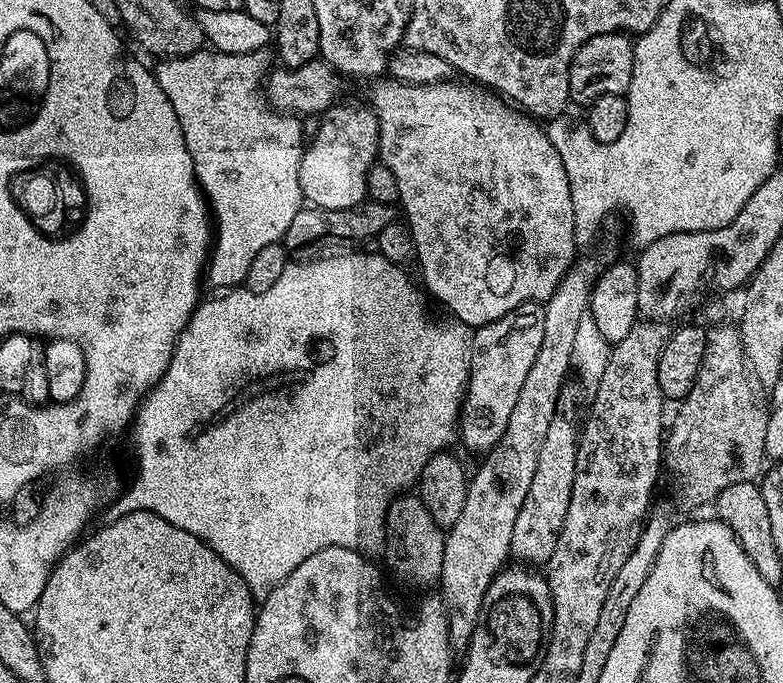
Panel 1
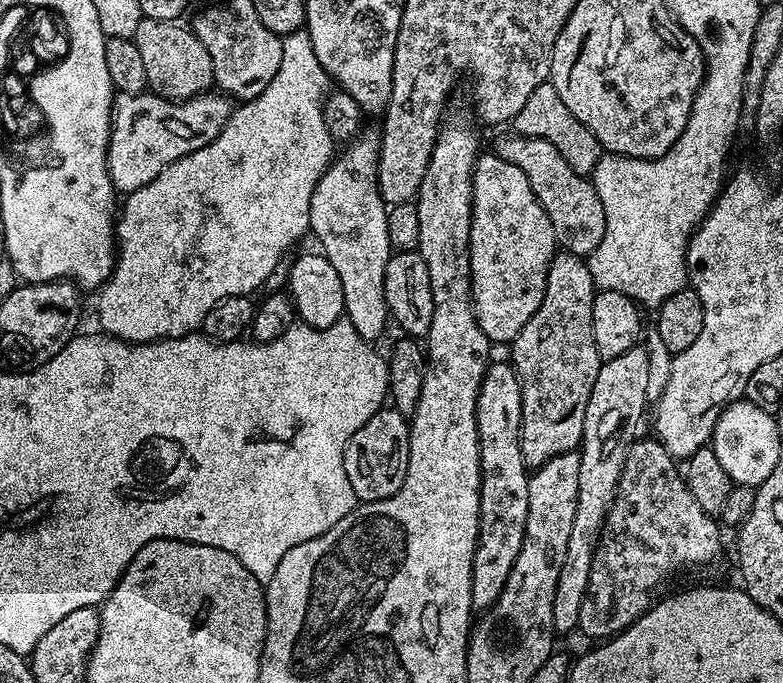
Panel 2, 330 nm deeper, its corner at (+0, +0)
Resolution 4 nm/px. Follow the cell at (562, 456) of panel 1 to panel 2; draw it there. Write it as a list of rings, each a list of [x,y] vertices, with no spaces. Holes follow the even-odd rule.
[[[557,251],[556,257],[550,262],[550,270],[546,274],[546,290],[542,294],[542,306],[534,310],[534,318],[522,326],[522,330],[516,335],[515,340],[511,341],[512,357],[510,363],[516,370],[516,376],[520,380],[520,389],[522,390],[522,418],[520,419],[520,449],[524,455],[525,465],[529,469],[535,470],[545,464],[550,458],[558,454],[577,451],[580,447],[582,438],[582,426],[586,418],[586,402],[590,402],[590,390],[594,390],[594,378],[598,378],[598,370],[601,366],[601,358],[598,350],[594,346],[594,326],[592,325],[592,315],[594,314],[594,298],[597,294],[595,282],[590,278],[590,270],[585,257],[576,256],[573,252]]]

